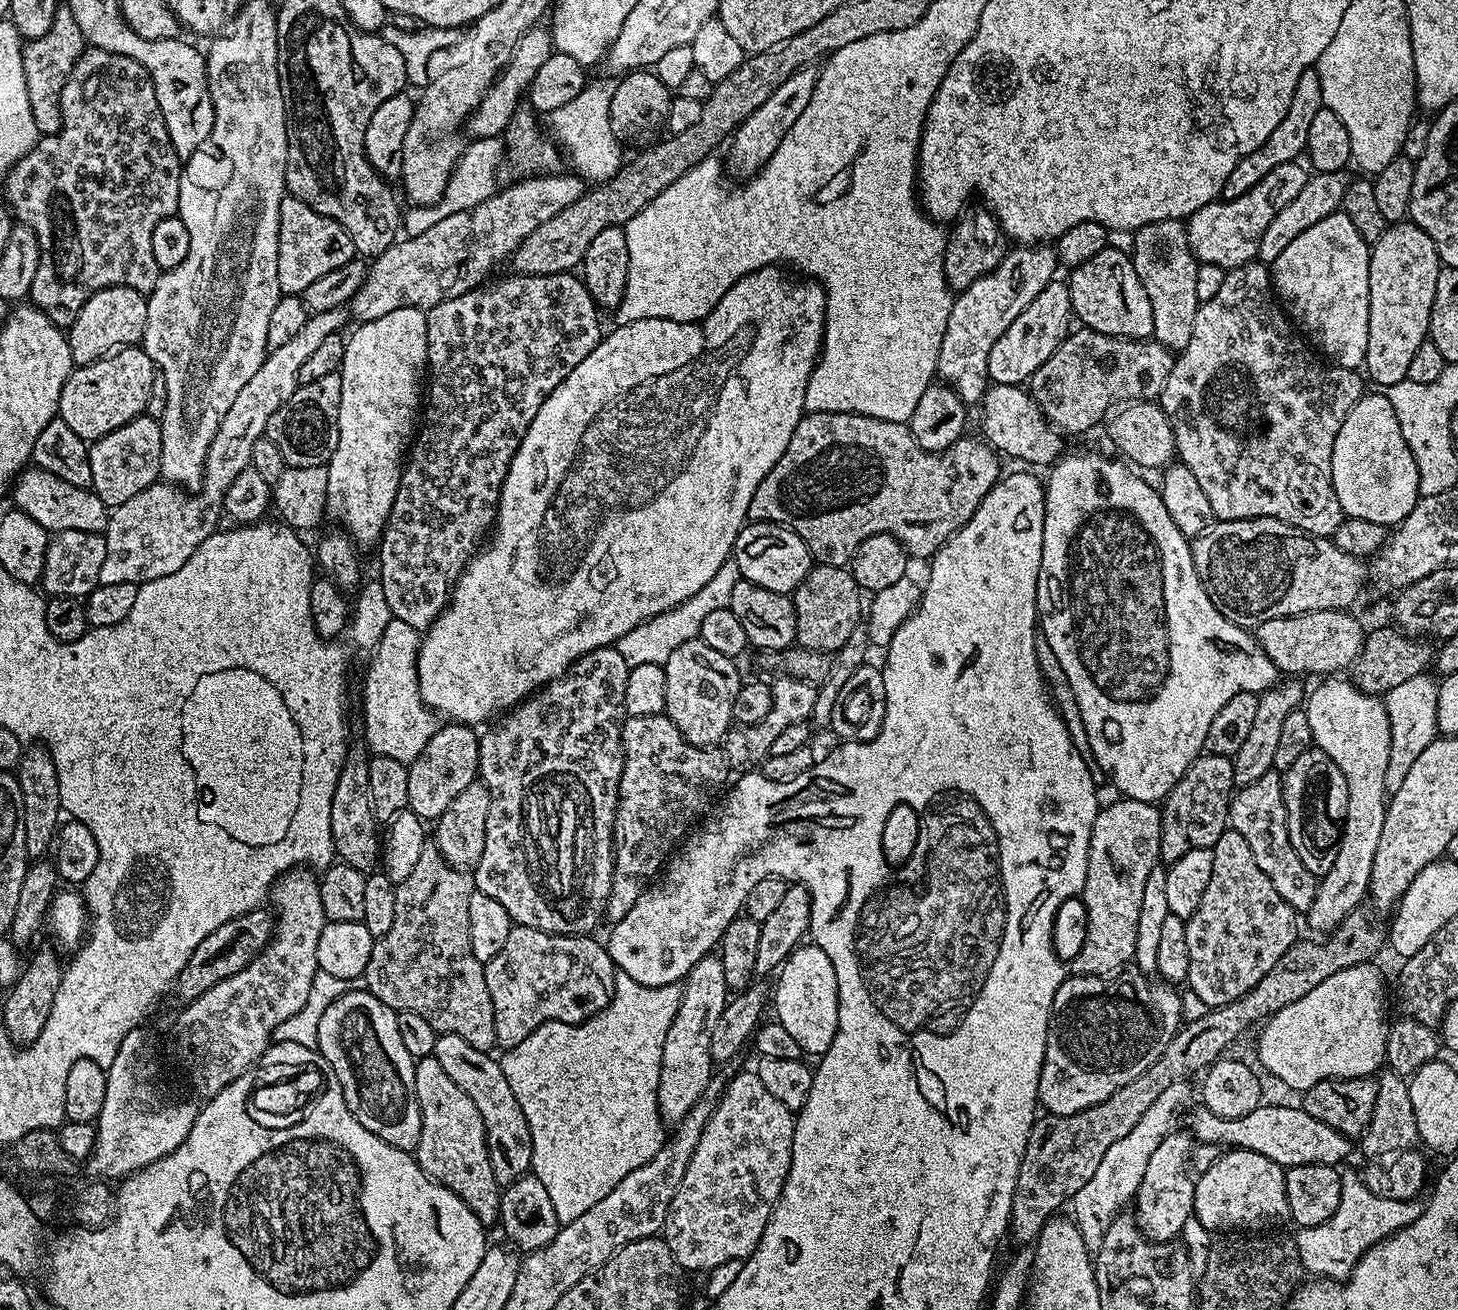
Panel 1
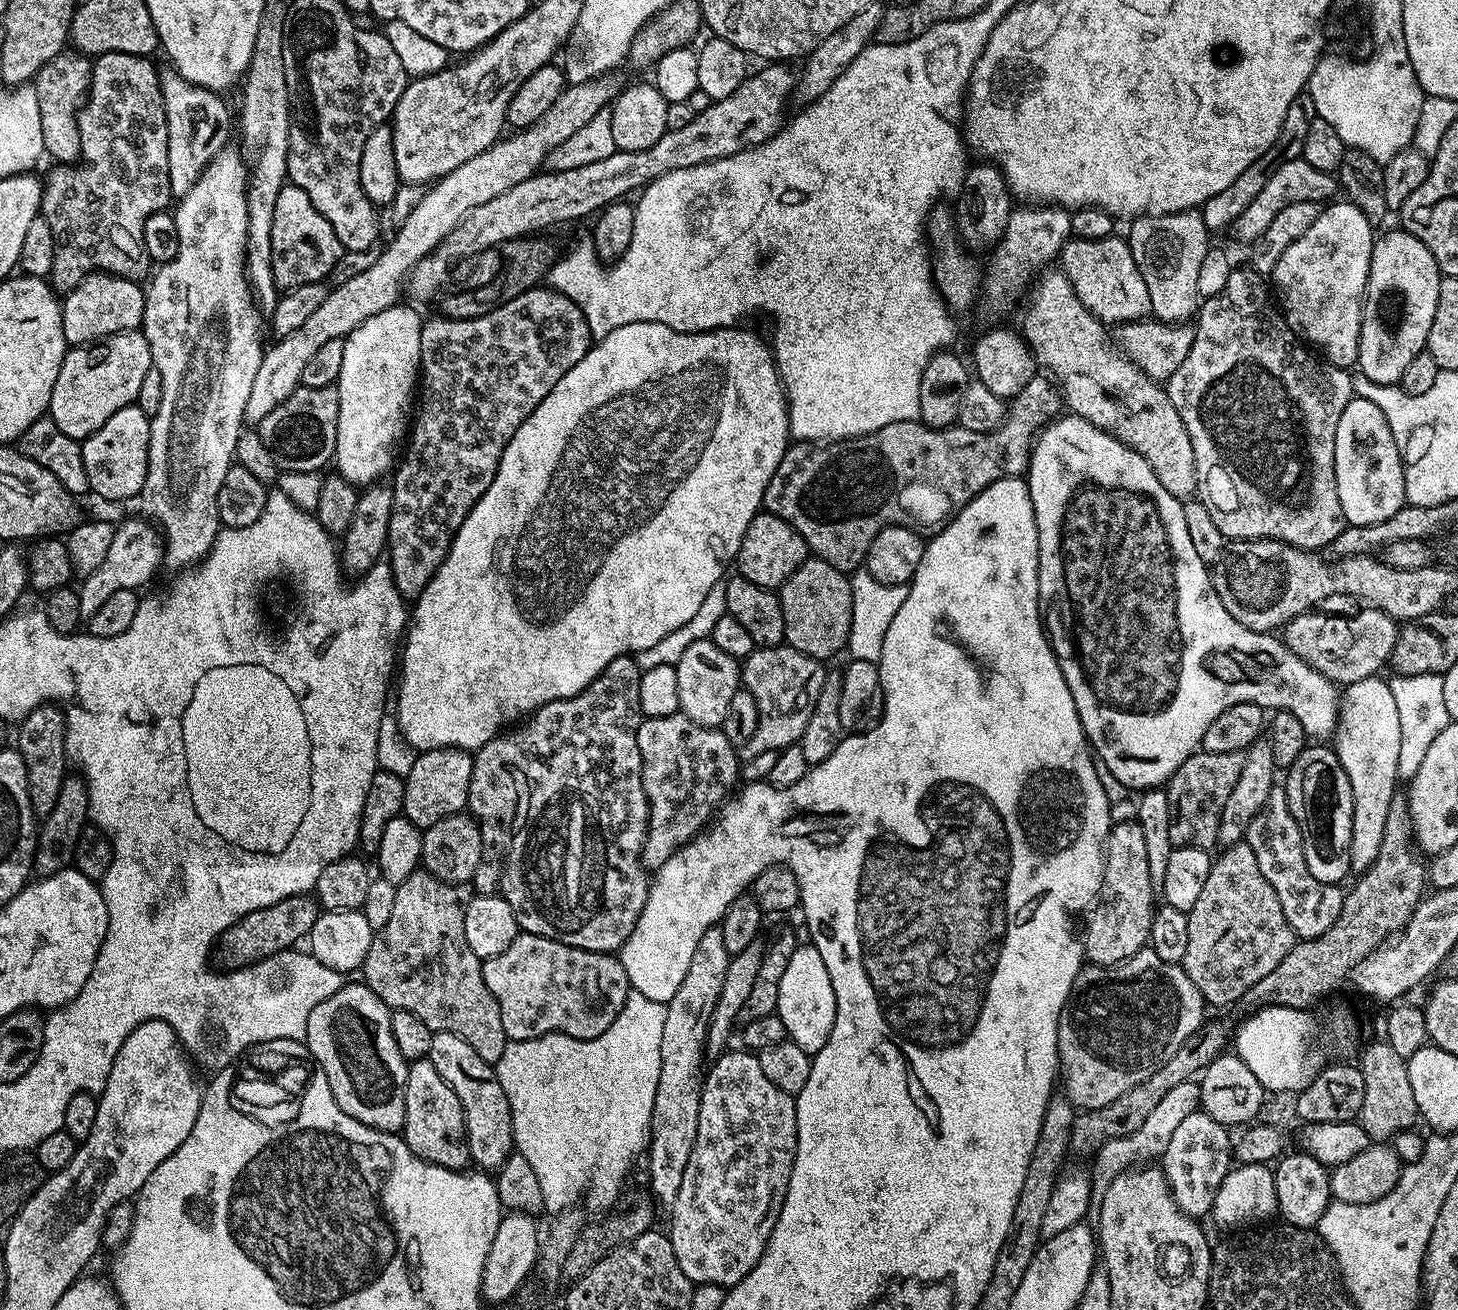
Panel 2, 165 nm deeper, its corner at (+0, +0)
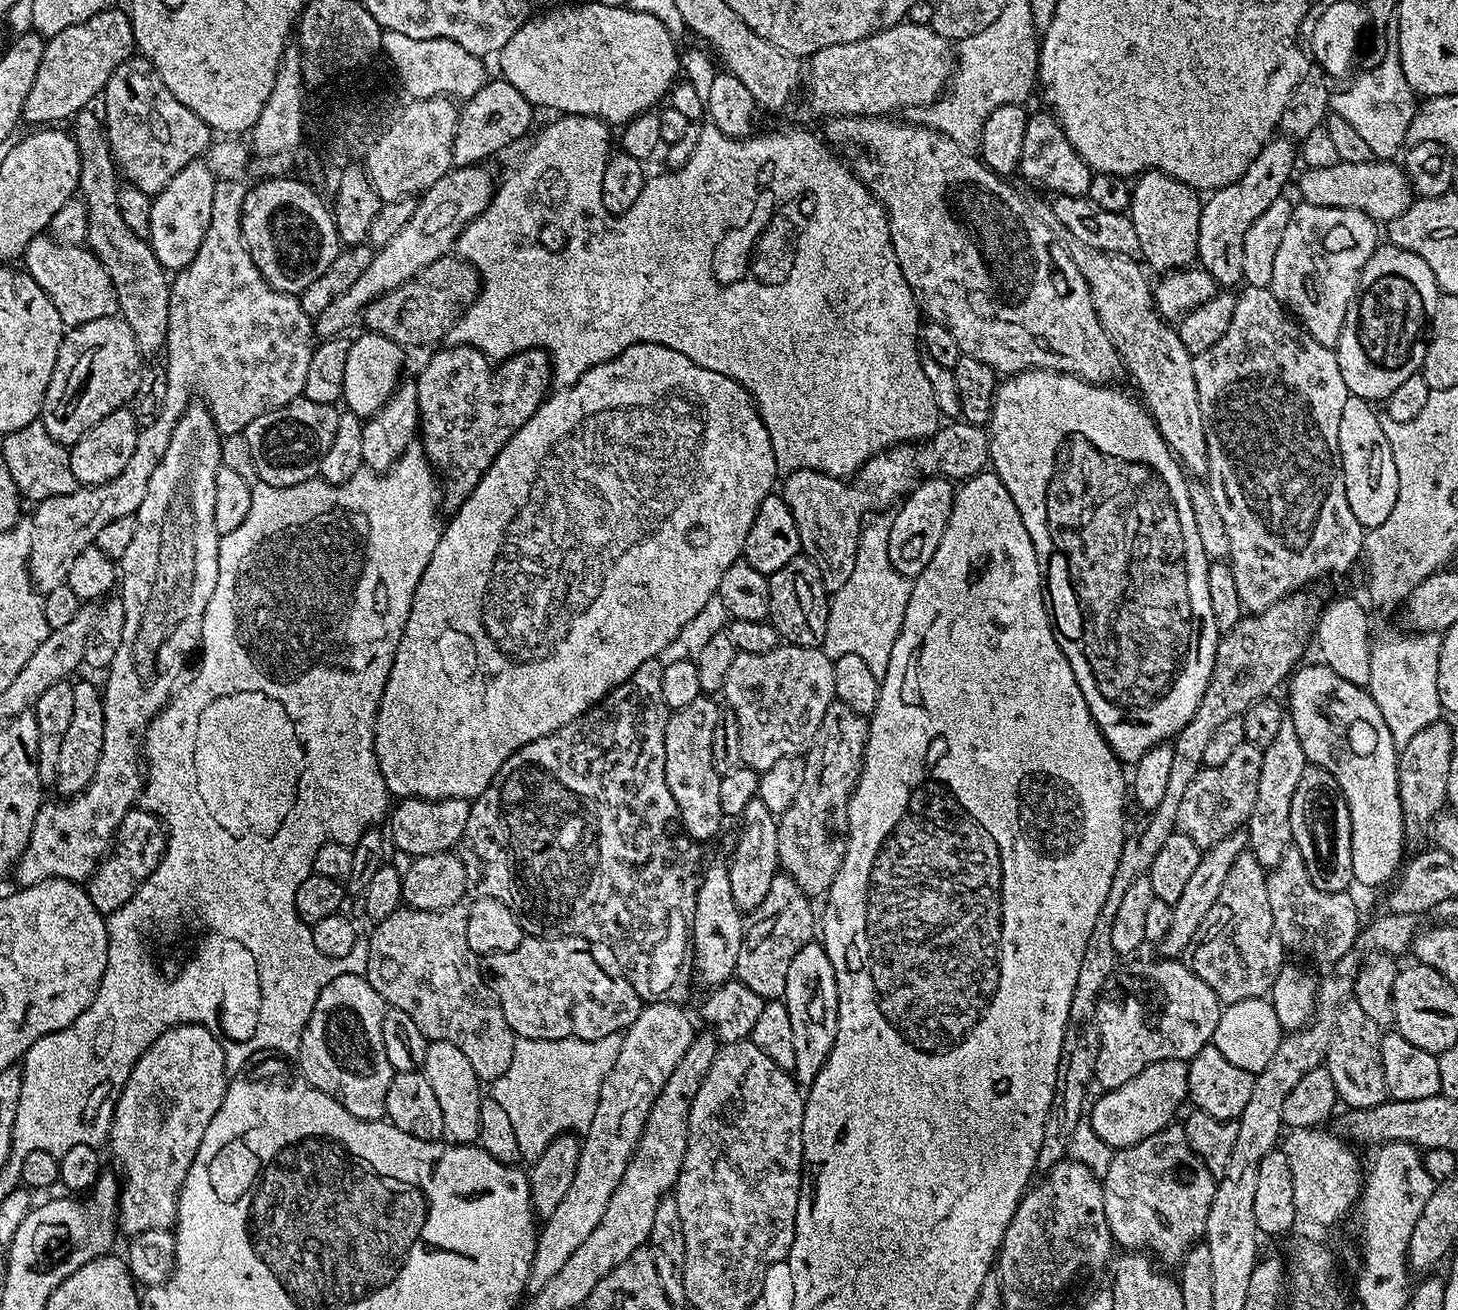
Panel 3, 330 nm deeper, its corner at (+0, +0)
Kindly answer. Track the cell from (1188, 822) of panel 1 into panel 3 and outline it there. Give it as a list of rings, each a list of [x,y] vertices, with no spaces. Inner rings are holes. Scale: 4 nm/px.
[[[1245,742],[1230,754],[1226,762],[1222,762],[1222,766],[1202,767],[1196,772],[1178,805],[1175,831],[1186,834],[1186,838],[1201,850],[1214,846],[1214,842],[1237,831],[1254,810],[1263,757],[1262,749]]]

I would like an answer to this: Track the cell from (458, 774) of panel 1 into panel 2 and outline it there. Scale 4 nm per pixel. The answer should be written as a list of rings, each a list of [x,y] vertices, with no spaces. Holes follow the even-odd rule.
[[[433,749],[413,759],[413,768],[404,780],[402,816],[416,829],[430,828],[447,816],[463,813],[468,806],[472,760],[463,751]]]

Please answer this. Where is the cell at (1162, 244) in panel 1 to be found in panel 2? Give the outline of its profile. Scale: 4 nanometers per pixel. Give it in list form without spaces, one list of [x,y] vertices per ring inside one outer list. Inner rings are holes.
[[[1187,208],[1185,212],[1141,214],[1129,224],[1132,225],[1126,239],[1134,254],[1134,266],[1138,266],[1138,274],[1142,274],[1142,282],[1146,282],[1150,293],[1151,315],[1165,322],[1187,321],[1197,311],[1201,299],[1198,270],[1202,270],[1202,258],[1206,258],[1210,247],[1203,211]]]

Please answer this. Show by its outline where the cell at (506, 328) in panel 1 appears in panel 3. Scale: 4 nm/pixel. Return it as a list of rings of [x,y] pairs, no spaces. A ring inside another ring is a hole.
[[[464,342],[457,343],[455,346],[452,346],[452,347],[456,347],[456,348],[441,347],[439,350],[436,350],[436,351],[441,350],[441,352],[436,352],[433,354],[432,357],[429,358],[428,365],[426,365],[425,368],[421,370],[420,376],[417,375],[415,377],[415,381],[416,381],[416,393],[418,394],[418,410],[420,411],[420,423],[418,425],[418,432],[421,437],[424,435],[424,448],[422,447],[422,452],[423,452],[423,455],[426,457],[427,463],[429,465],[431,465],[431,467],[433,469],[435,469],[435,471],[438,473],[438,476],[439,476],[438,471],[440,471],[440,476],[442,479],[444,479],[444,486],[443,486],[443,482],[442,482],[442,500],[443,500],[443,502],[445,500],[445,502],[448,503],[450,506],[449,509],[455,510],[455,509],[459,508],[460,505],[463,504],[464,499],[466,499],[466,497],[468,497],[468,495],[471,494],[471,492],[475,490],[475,488],[478,486],[478,482],[480,481],[480,479],[483,478],[484,473],[488,471],[488,467],[491,466],[491,464],[493,464],[494,461],[496,461],[496,455],[500,451],[503,450],[503,448],[506,446],[506,442],[509,440],[509,438],[511,436],[513,436],[514,433],[516,433],[521,428],[521,426],[524,425],[526,423],[526,421],[529,420],[531,418],[531,416],[533,416],[533,414],[535,414],[535,412],[537,410],[539,410],[541,404],[544,403],[546,397],[549,395],[550,387],[548,388],[548,380],[549,380],[549,384],[550,384],[550,381],[553,379],[554,373],[552,371],[549,353],[541,347],[530,348],[530,349],[527,349],[522,352],[517,352],[507,358],[501,359],[499,361],[500,368],[496,368],[496,369],[492,369],[491,366],[488,365],[488,363],[490,363],[489,357],[487,355],[485,355],[485,353],[481,352],[480,349],[471,347],[467,343],[464,343]]]

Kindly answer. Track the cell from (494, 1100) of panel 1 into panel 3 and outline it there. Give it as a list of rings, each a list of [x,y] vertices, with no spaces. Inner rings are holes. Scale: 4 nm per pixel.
[[[431,1041],[426,1050],[422,1069],[425,1078],[438,1097],[438,1107],[442,1109],[444,1136],[453,1144],[475,1145],[480,1138],[480,1101],[482,1099],[482,1081],[474,1074],[466,1054],[450,1042]]]

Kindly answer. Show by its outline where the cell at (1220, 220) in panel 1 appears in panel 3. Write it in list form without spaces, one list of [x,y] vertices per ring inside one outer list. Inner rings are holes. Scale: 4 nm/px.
[[[1341,162],[1325,168],[1305,167],[1295,181],[1299,199],[1306,204],[1327,208],[1349,208],[1366,213],[1377,222],[1387,222],[1402,215],[1410,203],[1408,179],[1403,169],[1392,162]]]

